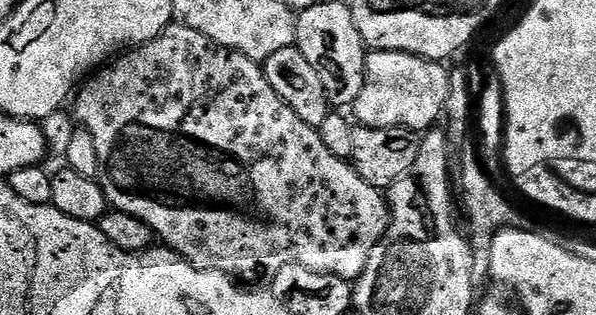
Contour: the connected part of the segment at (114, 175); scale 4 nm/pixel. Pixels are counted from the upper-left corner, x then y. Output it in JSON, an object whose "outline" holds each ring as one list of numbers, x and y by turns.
{"outline":[[171,22,152,41,119,54,109,65,93,72,81,84,77,95,73,100,72,114,85,131,92,133,92,141,96,141,96,154,100,156,97,180,106,194,107,204,115,211,140,217,140,221,144,221,161,242,162,239,166,242,163,244,169,250,196,269,215,271,243,284,250,283,246,285,262,285,265,279,266,282,273,280,274,274,284,269,284,265,304,265,313,271,356,281,364,273,372,249,376,249,388,229,390,205,387,196,379,188,368,185,368,181,356,173,353,162,336,157,336,153,324,146,324,137,320,137,318,129,301,119,286,104,284,97,268,85,263,64,204,37,204,33,196,33,196,29,188,29,188,25]]}

